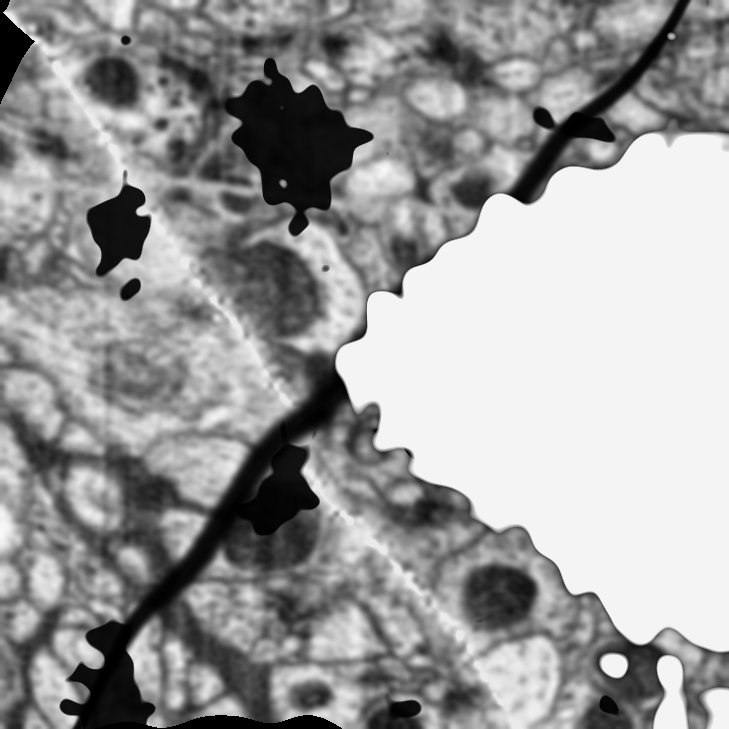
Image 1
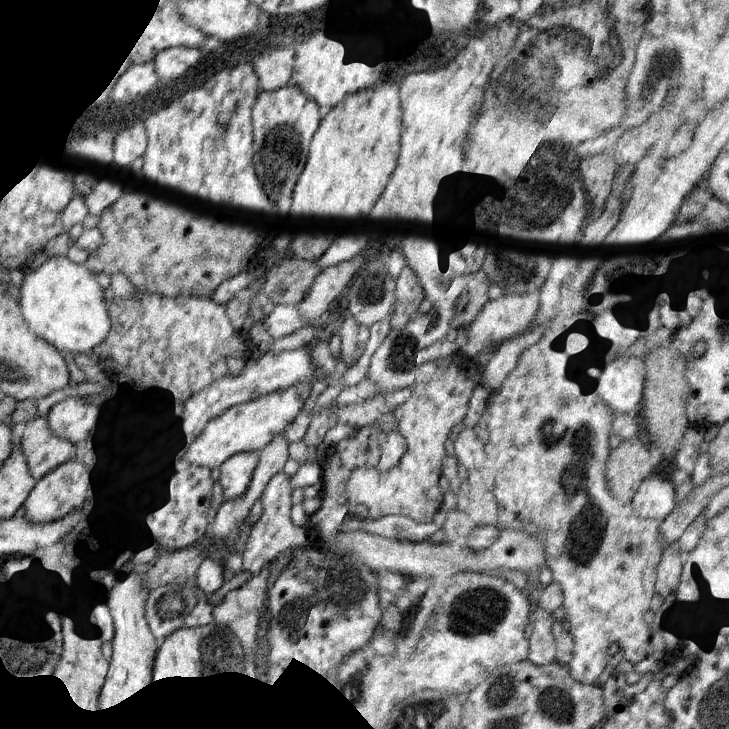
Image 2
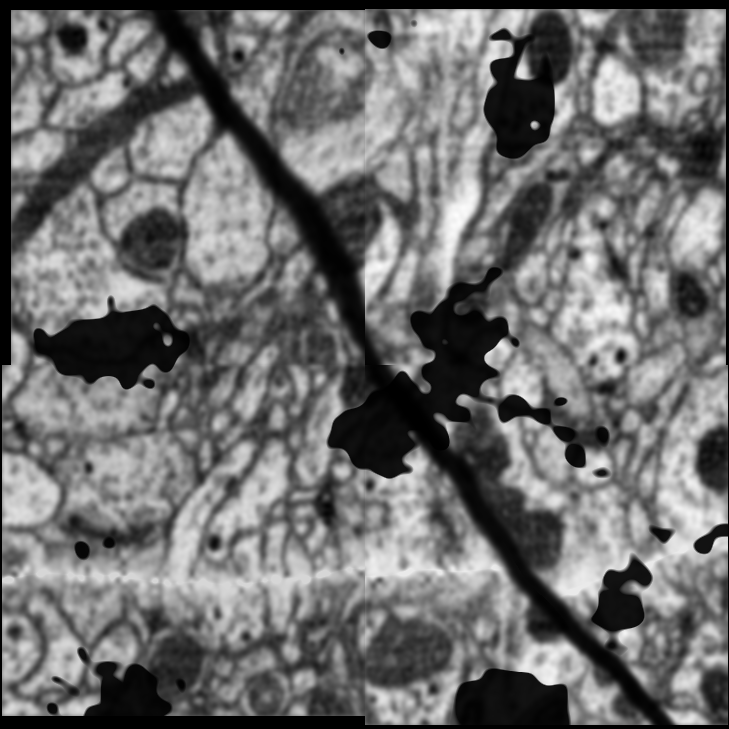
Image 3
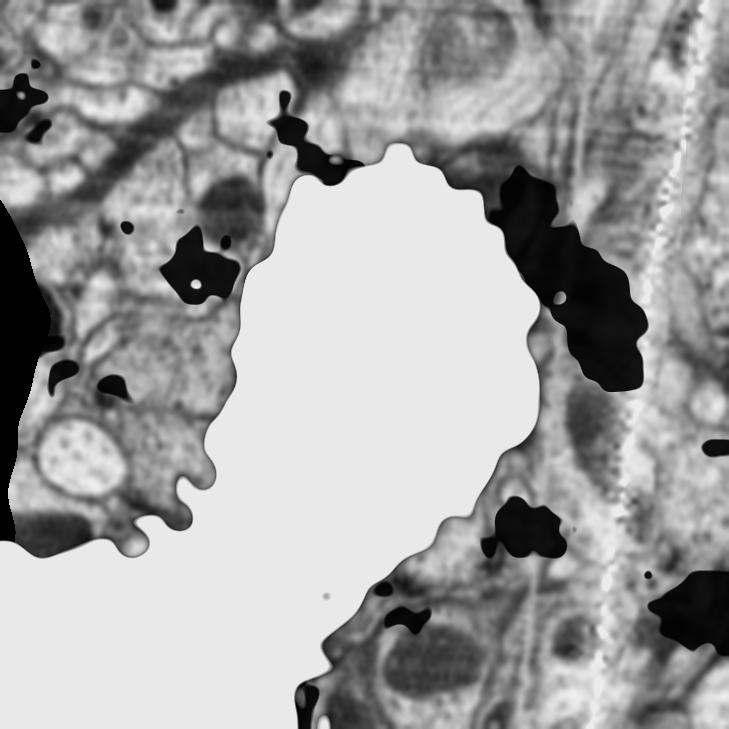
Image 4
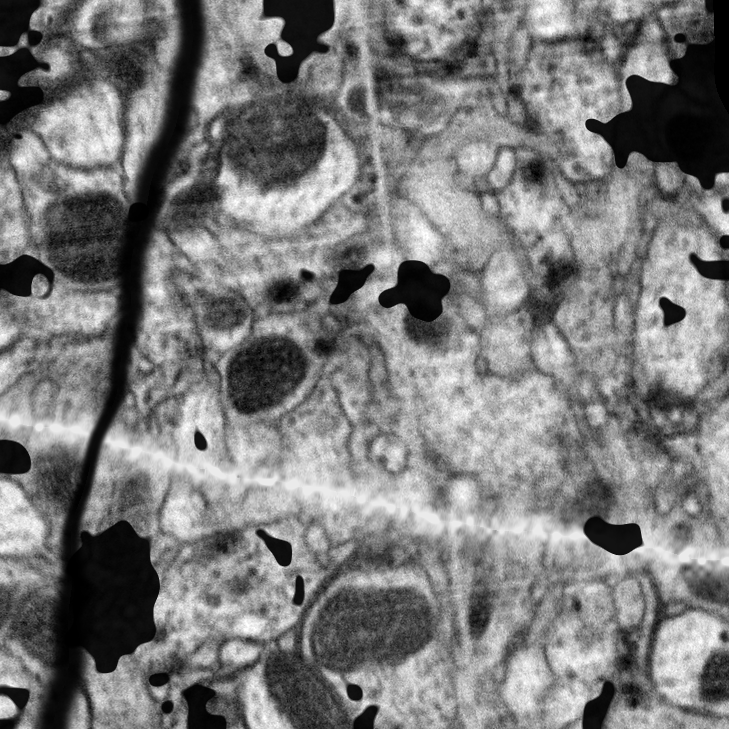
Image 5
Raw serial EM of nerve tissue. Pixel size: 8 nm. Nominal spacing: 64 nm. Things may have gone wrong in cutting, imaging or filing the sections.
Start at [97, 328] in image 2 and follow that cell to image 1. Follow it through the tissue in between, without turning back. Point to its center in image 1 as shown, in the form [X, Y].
[521, 678]

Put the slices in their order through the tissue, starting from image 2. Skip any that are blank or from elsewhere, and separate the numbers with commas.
2, 3, 4, 5, 1

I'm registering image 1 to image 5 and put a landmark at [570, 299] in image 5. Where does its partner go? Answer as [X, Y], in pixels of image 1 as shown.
[472, 42]

